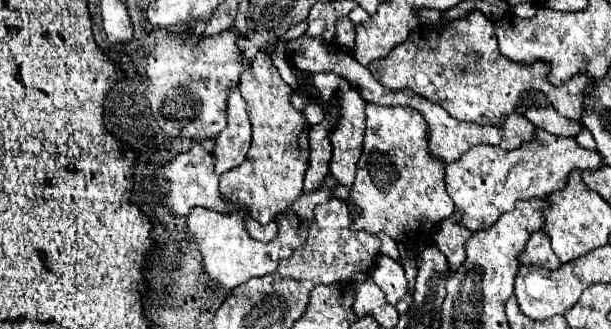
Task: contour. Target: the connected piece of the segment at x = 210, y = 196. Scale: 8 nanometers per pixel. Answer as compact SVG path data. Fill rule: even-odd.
M195 144L189 152L183 152L175 156L173 160L165 162L155 172L153 192L159 192L165 196L165 204L171 208L175 216L187 216L195 206L203 206L215 212L239 212L241 206L235 202L229 202L219 192L219 176L215 174L215 158L211 152L203 150L199 144Z

